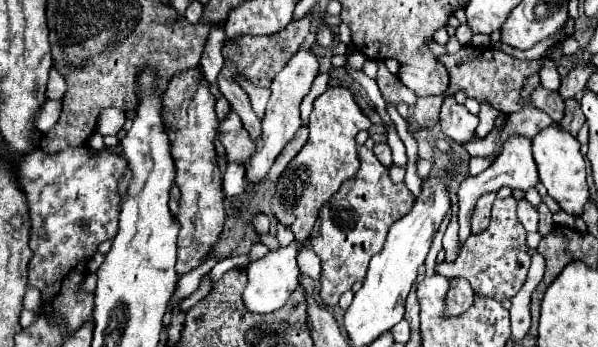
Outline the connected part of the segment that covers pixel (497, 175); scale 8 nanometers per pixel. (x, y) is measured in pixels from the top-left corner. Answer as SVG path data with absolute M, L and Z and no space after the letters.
M510 137L508 141L504 141L504 149L500 151L500 157L494 159L494 163L482 171L480 175L476 177L466 177L458 189L458 219L460 219L460 233L458 233L458 243L460 243L460 249L464 245L464 239L470 237L470 217L472 217L472 211L474 211L474 205L476 205L476 199L484 193L490 193L490 191L498 191L500 187L508 185L510 189L530 189L530 187L536 187L538 183L538 171L536 171L536 163L532 159L532 139L528 137Z

